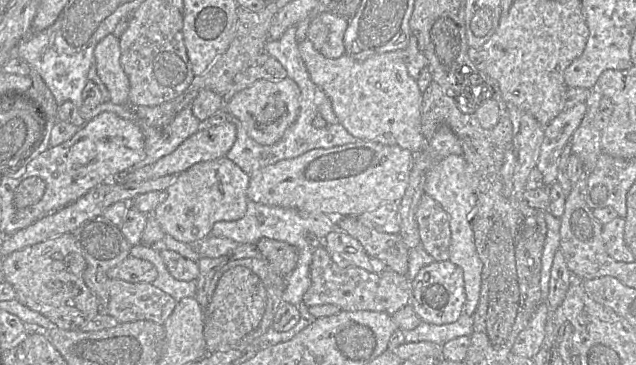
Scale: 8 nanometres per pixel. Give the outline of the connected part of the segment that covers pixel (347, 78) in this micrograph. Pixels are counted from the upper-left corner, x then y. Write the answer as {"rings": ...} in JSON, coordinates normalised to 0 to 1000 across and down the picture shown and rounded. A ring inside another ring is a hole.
{"rings":[[[484,107],[469,115],[469,137],[491,225],[516,263],[533,334],[553,373],[563,384],[624,397],[651,422],[668,403],[673,381],[662,359],[664,252],[654,219],[642,200],[634,137],[588,148],[572,164],[560,164],[546,148],[530,162],[516,162]]]}

